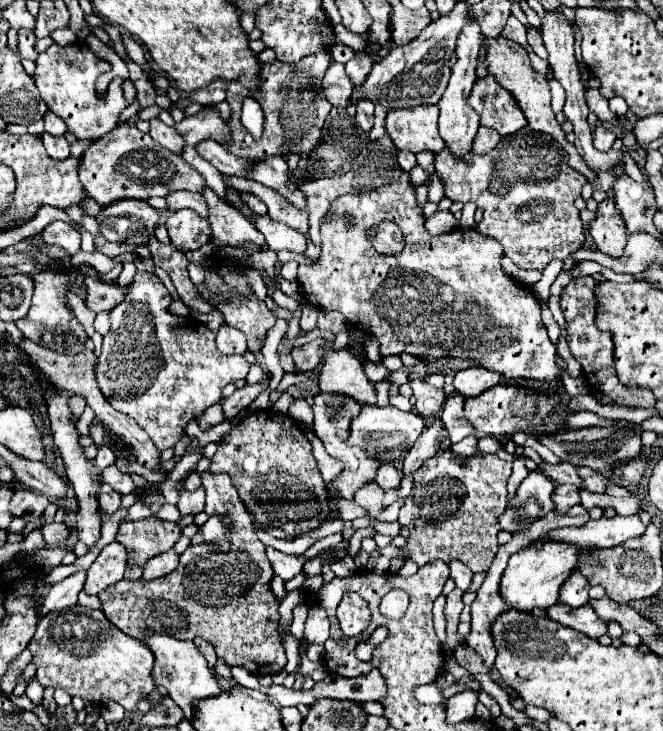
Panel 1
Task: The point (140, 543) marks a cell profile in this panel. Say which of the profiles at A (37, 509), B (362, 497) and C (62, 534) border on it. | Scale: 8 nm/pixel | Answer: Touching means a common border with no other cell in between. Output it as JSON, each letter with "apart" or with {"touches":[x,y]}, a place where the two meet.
{"A":"apart","B":"apart","C":"apart"}

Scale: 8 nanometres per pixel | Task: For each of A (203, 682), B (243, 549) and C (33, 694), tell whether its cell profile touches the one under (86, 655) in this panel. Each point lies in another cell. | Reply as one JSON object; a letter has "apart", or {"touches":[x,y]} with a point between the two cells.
{"A":{"touches":[153,661]},"B":{"touches":[119,629]},"C":{"touches":[39,681]}}

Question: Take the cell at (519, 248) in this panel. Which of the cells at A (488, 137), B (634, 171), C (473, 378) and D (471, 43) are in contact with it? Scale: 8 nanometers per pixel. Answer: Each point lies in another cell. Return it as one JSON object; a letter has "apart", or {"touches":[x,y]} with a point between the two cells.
{"A":{"touches":[488,151]},"B":"apart","C":"apart","D":{"touches":[454,155]}}

